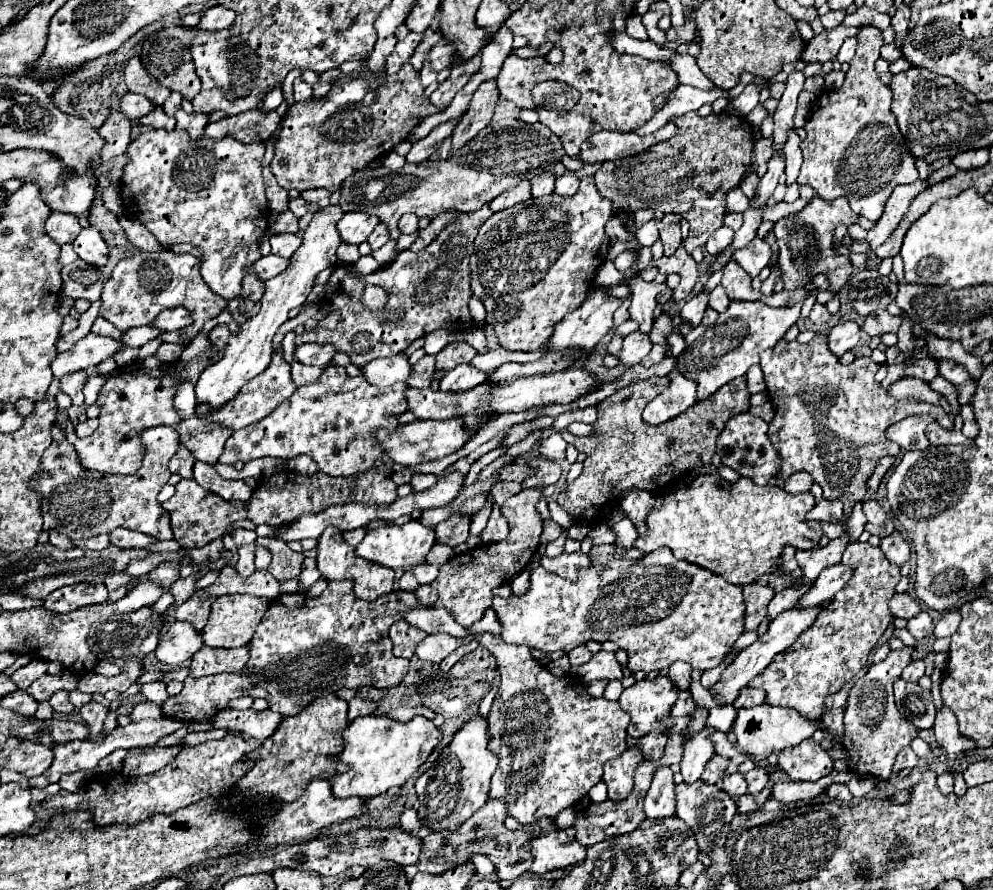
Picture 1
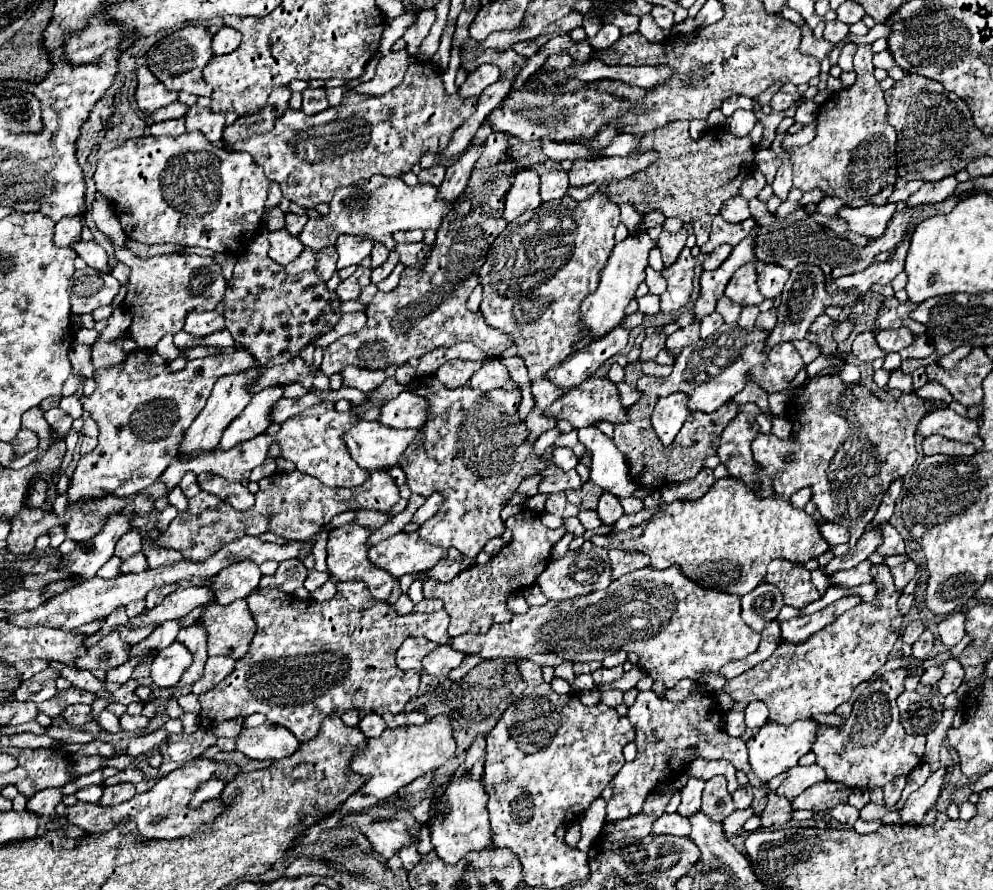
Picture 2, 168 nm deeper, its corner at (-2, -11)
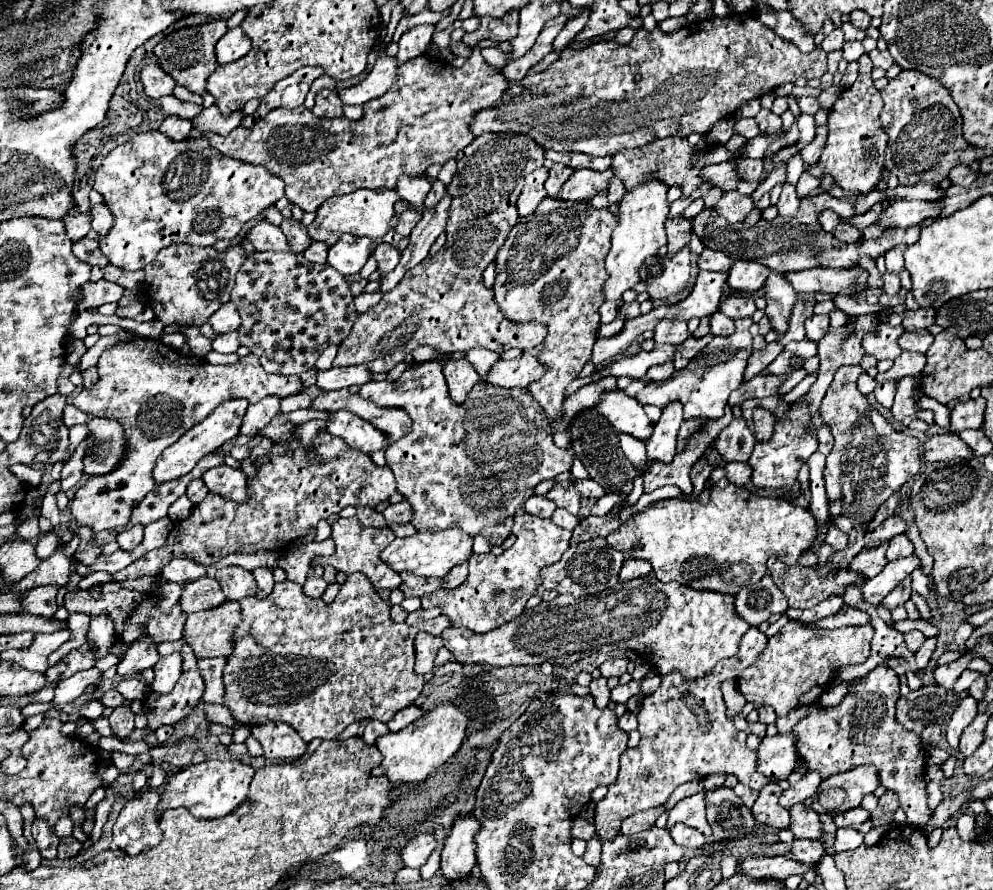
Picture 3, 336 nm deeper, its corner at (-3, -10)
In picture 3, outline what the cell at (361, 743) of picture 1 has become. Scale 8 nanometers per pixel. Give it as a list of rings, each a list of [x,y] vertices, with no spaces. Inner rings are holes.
[[[443,703],[437,709],[425,713],[415,723],[407,725],[405,729],[379,737],[375,745],[381,751],[383,761],[379,767],[373,769],[373,775],[385,775],[393,785],[425,781],[433,769],[441,767],[449,757],[457,753],[461,741],[465,739],[467,721],[467,715],[463,715],[453,703]]]

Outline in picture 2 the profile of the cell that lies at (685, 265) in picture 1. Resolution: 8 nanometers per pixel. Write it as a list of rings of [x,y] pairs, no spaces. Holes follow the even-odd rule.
[[[684,248],[678,260],[670,268],[662,268],[660,274],[668,282],[666,292],[660,296],[660,310],[662,314],[676,314],[680,312],[692,294],[692,278],[694,278],[694,258],[690,248]]]

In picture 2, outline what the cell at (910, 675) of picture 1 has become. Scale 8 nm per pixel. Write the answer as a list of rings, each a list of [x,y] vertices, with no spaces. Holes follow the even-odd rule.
[[[930,666],[930,668],[926,668],[926,672],[924,672],[924,676],[920,678],[920,682],[922,682],[922,684],[936,686],[936,684],[942,680],[942,676],[944,676],[944,670],[942,670],[940,666]]]

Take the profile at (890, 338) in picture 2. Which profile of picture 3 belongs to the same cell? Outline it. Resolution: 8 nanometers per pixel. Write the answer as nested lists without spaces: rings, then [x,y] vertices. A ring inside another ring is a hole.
[[[915,331],[915,333],[903,333],[899,337],[899,347],[903,351],[917,351],[927,353],[929,345],[933,343],[933,335],[929,331]]]

